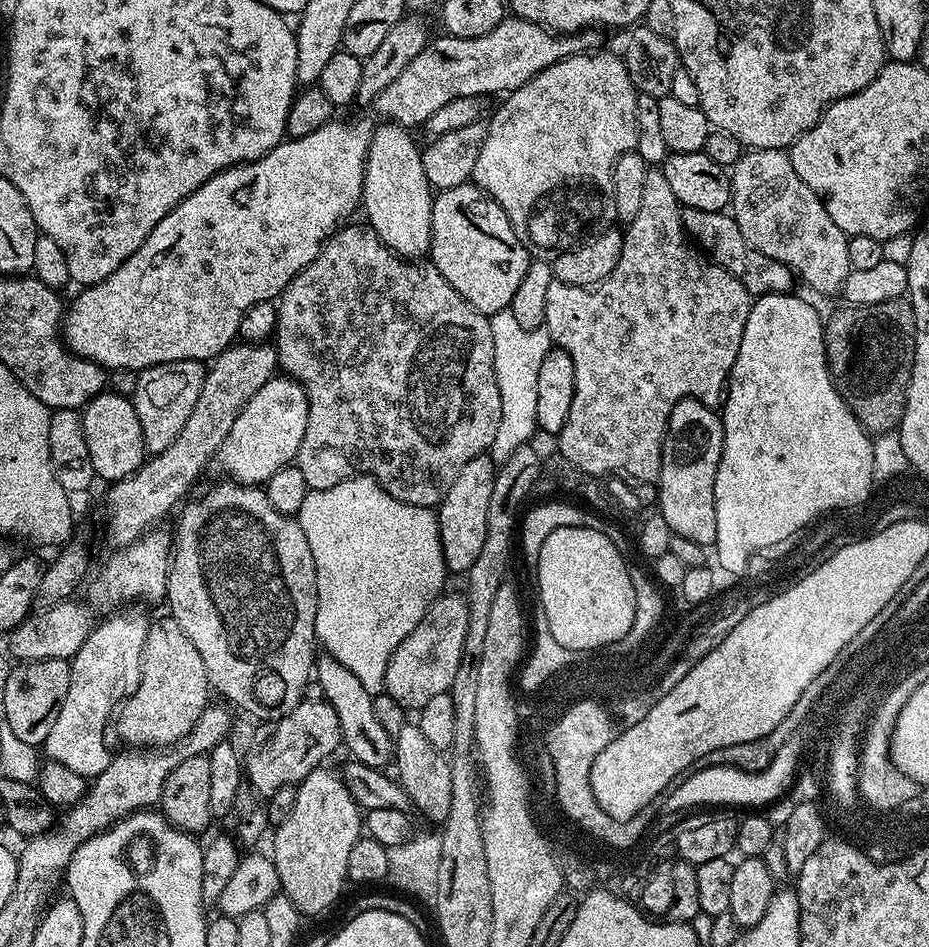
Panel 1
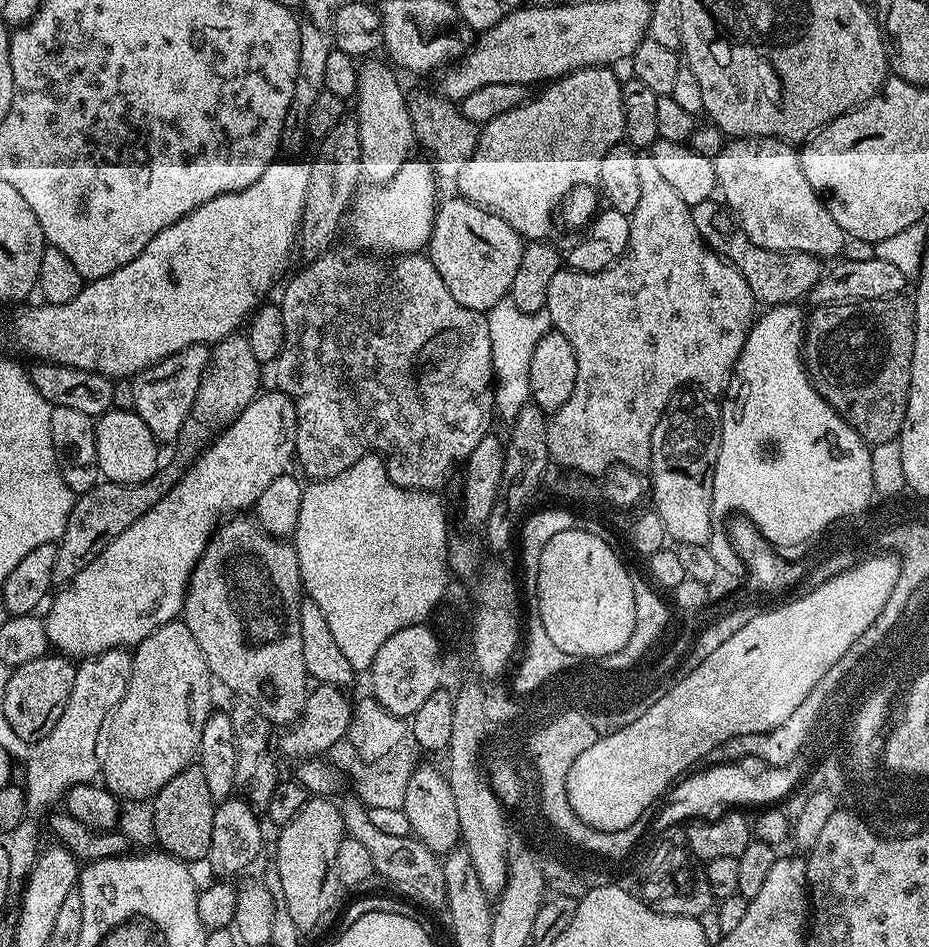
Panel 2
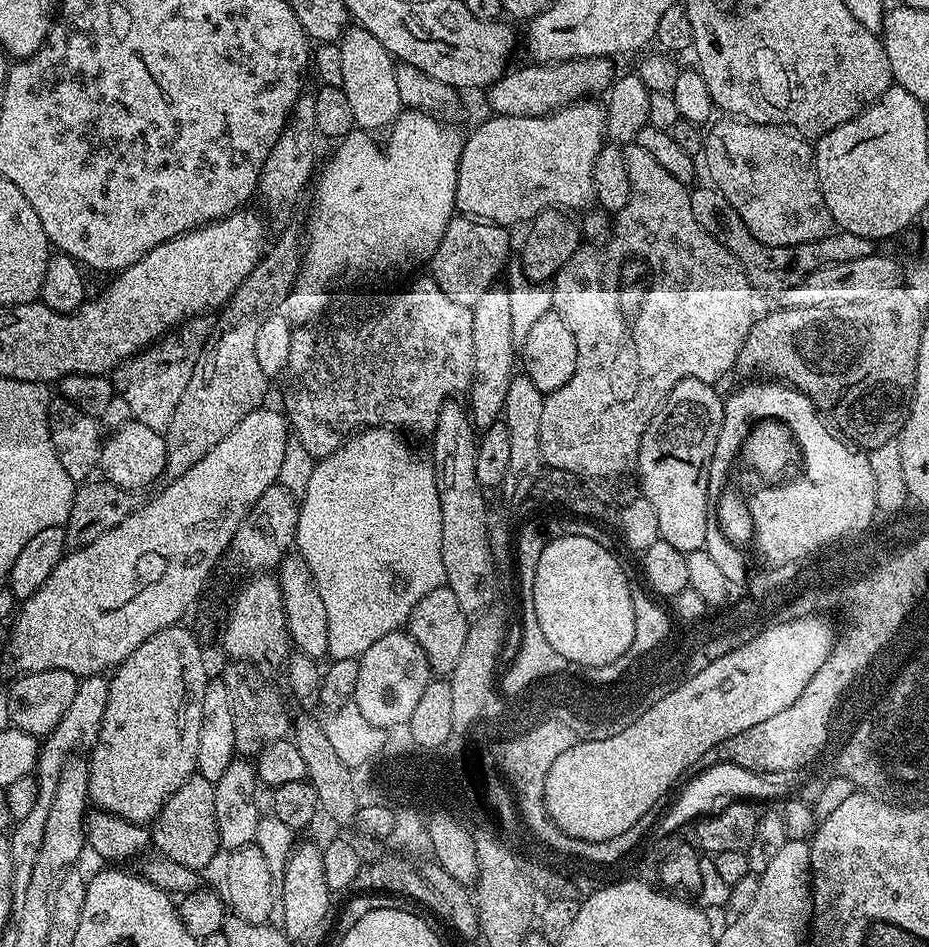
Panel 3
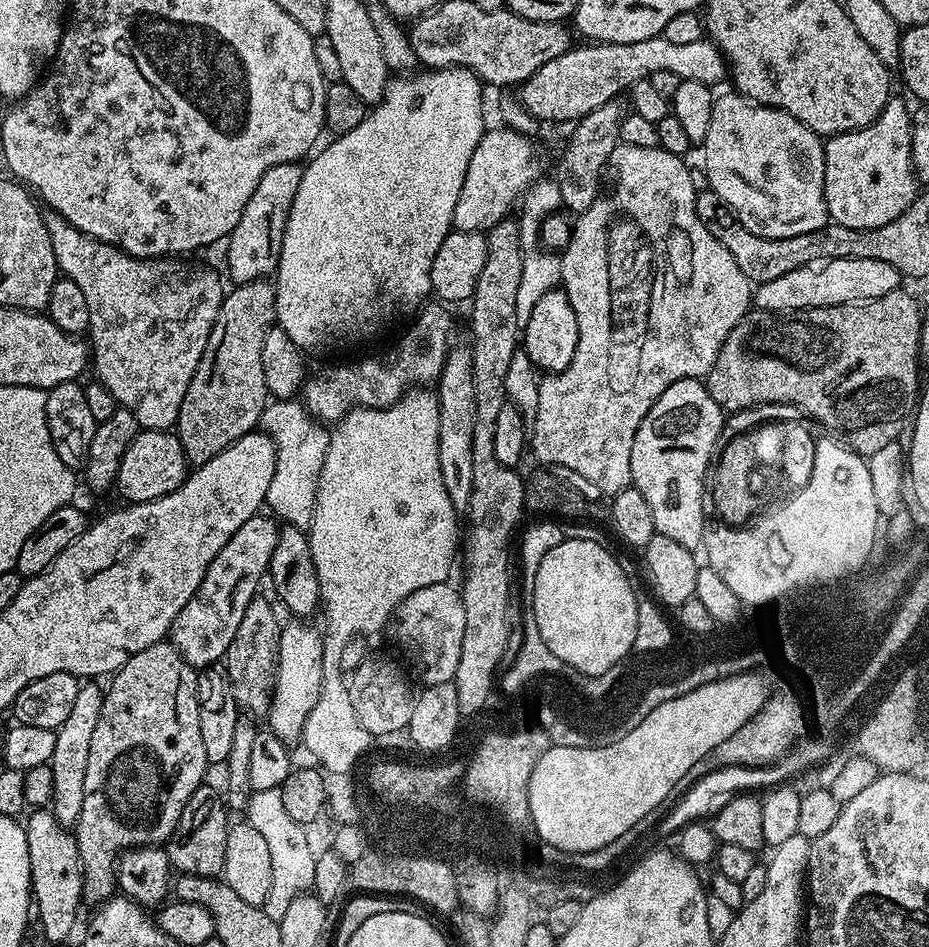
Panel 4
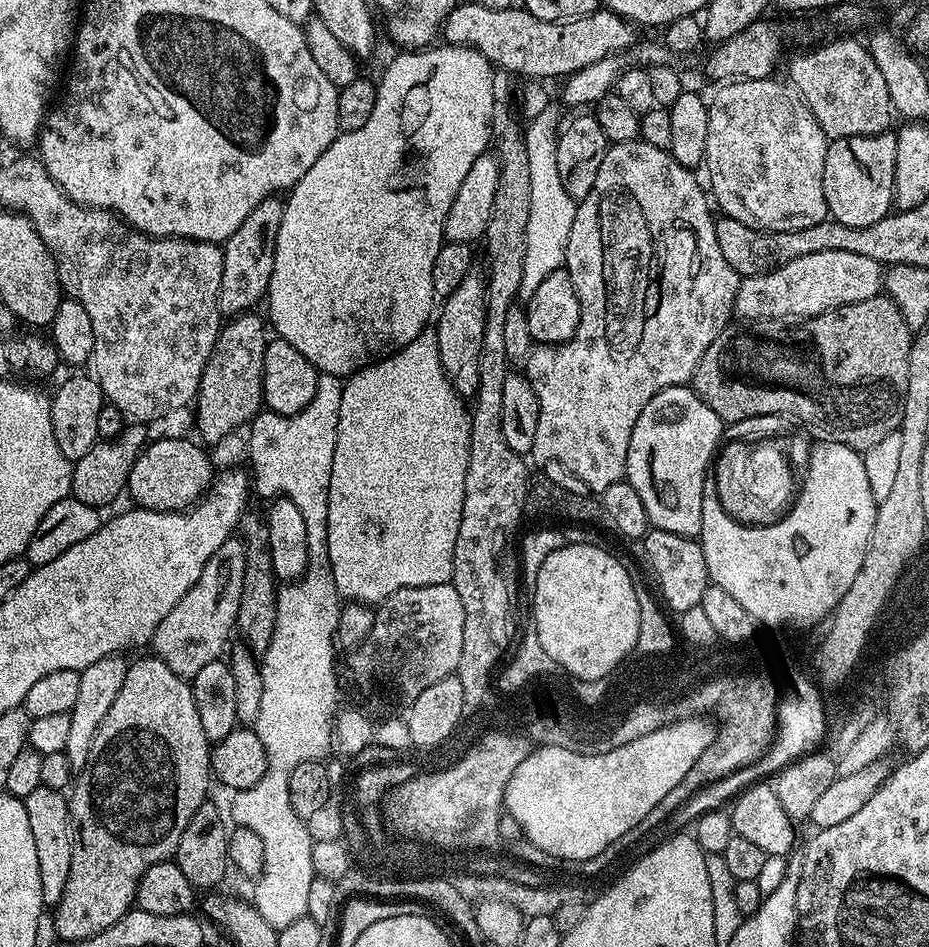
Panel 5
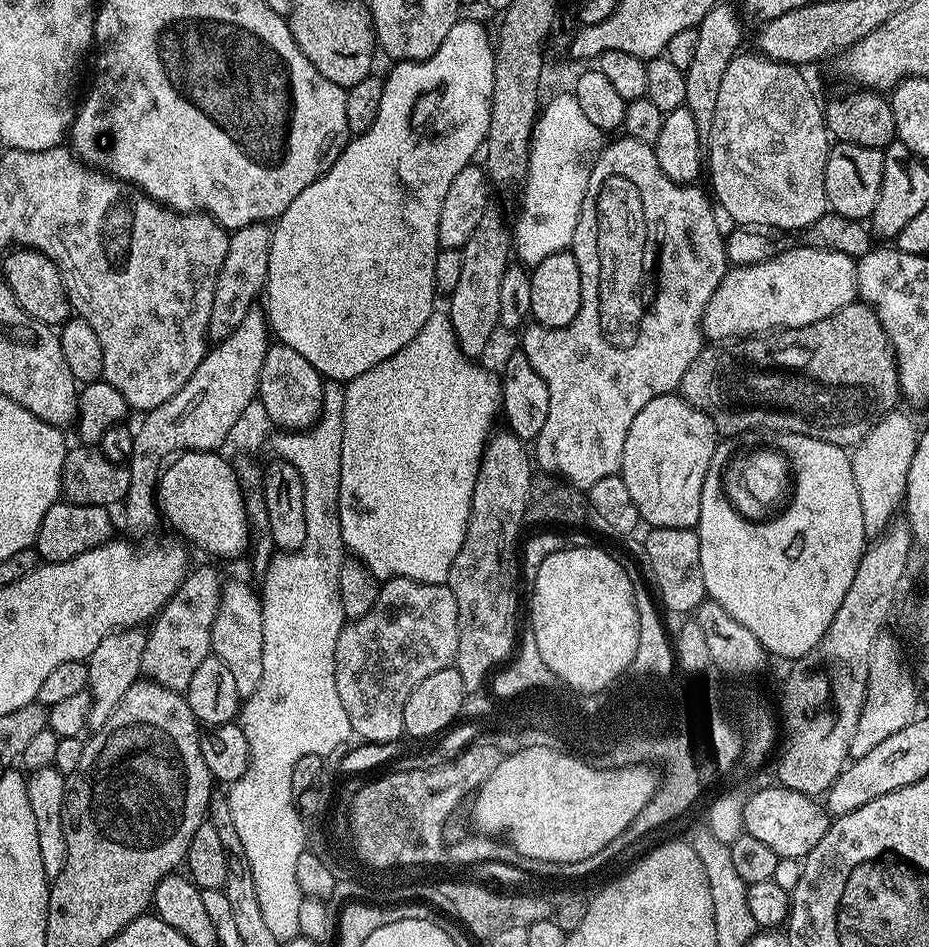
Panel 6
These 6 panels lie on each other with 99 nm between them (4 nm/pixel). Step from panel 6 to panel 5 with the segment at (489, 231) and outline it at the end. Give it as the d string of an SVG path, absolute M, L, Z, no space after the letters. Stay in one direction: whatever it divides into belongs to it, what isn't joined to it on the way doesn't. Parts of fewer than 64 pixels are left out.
M468 272L462 278L462 286L454 294L443 297L434 320L442 370L446 370L446 378L456 393L465 398L475 397L478 390L478 366L482 362L482 338L486 334L486 280L478 272Z

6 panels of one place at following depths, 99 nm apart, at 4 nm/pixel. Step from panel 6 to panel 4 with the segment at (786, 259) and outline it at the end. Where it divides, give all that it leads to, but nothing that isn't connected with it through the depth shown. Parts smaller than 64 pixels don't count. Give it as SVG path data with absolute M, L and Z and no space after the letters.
M870 258L816 260L798 270L790 270L790 274L782 274L782 278L770 278L770 282L755 285L754 304L765 312L800 314L809 308L829 308L877 300L897 291L901 287L900 283L901 274L894 270L894 266L890 266L890 262L878 262Z

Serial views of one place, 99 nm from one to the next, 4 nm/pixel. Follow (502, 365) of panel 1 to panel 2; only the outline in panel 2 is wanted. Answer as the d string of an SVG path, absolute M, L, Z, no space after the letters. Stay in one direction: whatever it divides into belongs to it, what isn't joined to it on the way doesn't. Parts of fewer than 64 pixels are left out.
M511 298L500 300L486 314L490 326L492 343L492 370L494 373L494 412L505 422L515 420L516 415L532 399L530 394L530 362L534 359L534 348L546 333L553 331L548 311L523 312Z

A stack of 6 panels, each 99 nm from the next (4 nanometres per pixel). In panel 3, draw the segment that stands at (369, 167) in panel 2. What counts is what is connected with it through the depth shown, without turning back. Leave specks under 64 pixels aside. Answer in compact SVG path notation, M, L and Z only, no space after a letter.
M359 26L349 27L338 43L342 50L340 87L350 102L356 128L369 134L376 134L379 128L391 129L402 111L398 98L398 82L394 78L397 61L386 50L386 46L382 46L382 42L378 42L378 38L370 34L370 30Z

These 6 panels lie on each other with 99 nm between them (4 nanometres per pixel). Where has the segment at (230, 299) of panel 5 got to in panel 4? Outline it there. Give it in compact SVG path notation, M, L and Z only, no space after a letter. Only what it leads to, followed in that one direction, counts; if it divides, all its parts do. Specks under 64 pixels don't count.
M282 162L278 166L270 166L270 170L262 174L262 182L258 182L258 190L250 194L250 202L246 202L246 210L242 210L238 226L234 226L234 230L226 237L227 279L232 279L233 285L263 280L275 273L282 250L282 238L286 234L286 222L290 218L290 206L294 206L294 194L298 194L303 173L304 169L299 163Z

